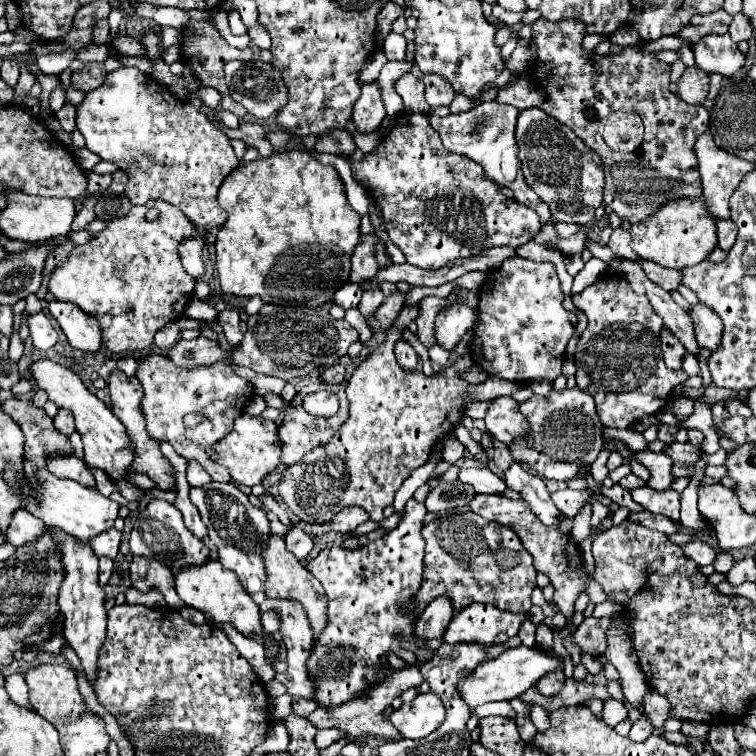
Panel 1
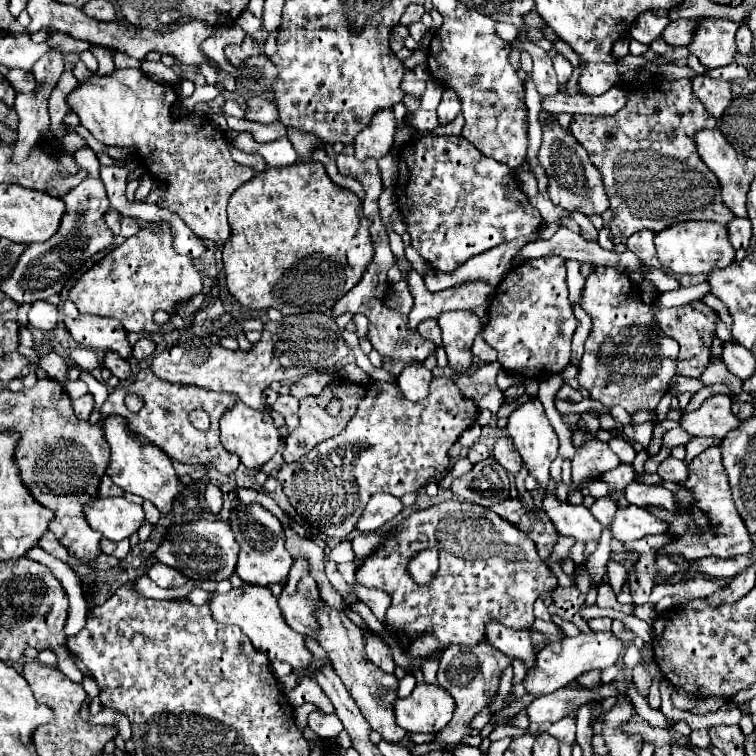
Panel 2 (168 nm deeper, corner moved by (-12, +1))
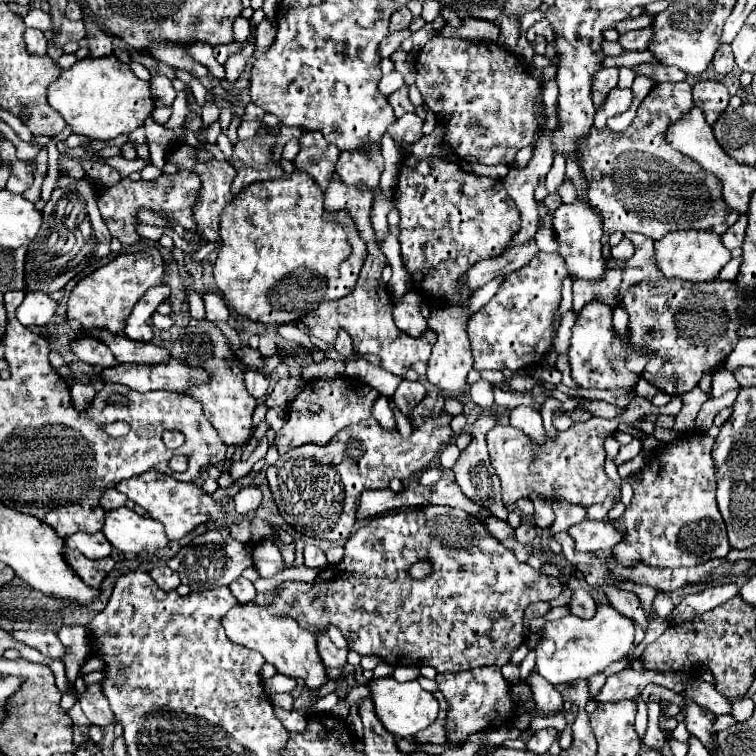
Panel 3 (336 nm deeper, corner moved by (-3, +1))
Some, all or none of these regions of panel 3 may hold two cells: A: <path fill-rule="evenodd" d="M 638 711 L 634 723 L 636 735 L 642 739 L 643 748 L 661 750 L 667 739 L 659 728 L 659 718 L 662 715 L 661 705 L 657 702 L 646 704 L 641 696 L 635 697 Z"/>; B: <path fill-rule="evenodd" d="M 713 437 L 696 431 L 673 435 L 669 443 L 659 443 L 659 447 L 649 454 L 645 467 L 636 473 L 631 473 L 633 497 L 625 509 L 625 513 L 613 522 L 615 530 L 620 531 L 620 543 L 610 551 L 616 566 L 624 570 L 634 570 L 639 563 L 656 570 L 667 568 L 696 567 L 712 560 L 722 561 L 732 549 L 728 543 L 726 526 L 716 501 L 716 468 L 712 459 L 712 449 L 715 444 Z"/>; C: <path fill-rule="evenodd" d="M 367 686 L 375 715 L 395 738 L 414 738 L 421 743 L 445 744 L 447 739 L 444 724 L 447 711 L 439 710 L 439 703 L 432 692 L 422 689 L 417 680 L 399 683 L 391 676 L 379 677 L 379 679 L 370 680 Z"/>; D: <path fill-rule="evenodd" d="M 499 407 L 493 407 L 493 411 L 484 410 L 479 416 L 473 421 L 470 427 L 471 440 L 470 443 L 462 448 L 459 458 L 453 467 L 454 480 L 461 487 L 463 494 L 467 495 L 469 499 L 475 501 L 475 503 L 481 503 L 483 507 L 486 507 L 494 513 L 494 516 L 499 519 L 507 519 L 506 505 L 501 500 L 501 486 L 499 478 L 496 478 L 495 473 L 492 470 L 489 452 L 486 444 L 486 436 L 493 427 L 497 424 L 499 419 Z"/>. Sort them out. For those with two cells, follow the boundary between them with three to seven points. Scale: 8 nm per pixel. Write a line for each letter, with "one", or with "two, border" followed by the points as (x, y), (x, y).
A: two, border (647, 704), (647, 724), (642, 739)
B: one
C: two, border (439, 710), (436, 713), (436, 718), (414, 737)
D: one

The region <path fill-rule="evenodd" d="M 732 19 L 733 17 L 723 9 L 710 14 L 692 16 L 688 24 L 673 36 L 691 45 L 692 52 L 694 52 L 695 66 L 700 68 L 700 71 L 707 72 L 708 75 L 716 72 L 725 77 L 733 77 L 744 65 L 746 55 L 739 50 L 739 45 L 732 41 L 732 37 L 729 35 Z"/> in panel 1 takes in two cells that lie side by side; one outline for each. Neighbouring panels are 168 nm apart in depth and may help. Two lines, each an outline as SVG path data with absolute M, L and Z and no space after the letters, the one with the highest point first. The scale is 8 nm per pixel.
M723 9L710 14L692 16L688 24L681 28L680 32L673 34L673 36L684 40L688 45L696 44L696 41L702 39L703 36L729 33L732 19L733 17Z
M729 33L703 36L702 39L696 41L696 44L692 44L691 47L692 52L694 52L695 66L700 68L700 71L707 72L708 75L716 72L725 77L733 77L737 71L741 70L746 59L745 53L739 50L739 45L732 41Z

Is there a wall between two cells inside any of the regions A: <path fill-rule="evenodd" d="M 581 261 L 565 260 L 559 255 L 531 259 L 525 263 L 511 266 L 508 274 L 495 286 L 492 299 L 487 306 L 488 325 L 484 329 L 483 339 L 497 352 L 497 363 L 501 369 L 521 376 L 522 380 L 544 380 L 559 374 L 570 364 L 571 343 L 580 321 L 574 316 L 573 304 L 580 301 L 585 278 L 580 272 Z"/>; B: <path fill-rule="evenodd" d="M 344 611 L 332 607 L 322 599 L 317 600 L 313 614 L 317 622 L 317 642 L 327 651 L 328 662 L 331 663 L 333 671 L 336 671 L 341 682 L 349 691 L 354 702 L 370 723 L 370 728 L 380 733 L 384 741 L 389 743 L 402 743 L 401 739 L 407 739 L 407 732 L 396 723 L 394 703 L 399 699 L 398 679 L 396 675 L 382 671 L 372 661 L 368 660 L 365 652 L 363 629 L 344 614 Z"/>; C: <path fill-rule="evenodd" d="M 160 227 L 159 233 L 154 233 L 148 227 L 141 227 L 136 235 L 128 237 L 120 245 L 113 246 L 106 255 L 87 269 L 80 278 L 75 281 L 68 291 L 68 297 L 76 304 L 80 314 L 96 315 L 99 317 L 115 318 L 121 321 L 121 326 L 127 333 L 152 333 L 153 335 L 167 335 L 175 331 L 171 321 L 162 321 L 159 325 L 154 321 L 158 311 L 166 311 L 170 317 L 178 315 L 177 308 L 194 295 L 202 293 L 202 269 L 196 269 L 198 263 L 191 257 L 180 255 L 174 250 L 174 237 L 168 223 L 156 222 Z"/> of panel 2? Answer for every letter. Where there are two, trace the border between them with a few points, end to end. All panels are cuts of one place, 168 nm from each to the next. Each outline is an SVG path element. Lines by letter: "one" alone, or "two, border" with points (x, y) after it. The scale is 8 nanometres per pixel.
A: two, border (565, 260), (568, 297), (573, 303)
B: one
C: one

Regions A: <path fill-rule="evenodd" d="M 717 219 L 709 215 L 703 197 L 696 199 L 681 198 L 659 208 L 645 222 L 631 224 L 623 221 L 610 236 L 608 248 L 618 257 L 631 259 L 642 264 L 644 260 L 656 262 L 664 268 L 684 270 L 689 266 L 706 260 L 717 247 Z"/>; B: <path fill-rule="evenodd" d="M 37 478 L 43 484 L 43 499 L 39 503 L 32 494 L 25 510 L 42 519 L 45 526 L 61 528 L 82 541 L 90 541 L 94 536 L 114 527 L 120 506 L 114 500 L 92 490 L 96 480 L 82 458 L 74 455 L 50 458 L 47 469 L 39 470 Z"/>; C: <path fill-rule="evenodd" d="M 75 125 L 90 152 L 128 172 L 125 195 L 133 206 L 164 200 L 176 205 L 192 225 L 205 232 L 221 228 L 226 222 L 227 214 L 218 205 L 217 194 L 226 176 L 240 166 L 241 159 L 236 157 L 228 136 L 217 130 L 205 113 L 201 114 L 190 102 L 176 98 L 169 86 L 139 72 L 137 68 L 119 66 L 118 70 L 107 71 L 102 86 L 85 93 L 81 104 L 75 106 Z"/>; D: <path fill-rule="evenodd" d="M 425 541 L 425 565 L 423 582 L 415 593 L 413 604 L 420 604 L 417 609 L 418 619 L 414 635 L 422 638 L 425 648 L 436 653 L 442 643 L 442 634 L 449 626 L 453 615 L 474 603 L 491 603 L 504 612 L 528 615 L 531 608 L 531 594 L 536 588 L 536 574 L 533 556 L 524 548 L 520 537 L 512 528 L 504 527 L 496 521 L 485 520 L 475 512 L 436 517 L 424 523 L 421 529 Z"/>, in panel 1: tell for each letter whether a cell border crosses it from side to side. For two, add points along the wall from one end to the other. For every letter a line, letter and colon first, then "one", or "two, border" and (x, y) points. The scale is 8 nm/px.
A: two, border (620, 227), (624, 227), (629, 232), (631, 249), (643, 260)
B: two, border (46, 469), (58, 477), (73, 479), (77, 483), (91, 488)
C: one
D: two, border (419, 612), (437, 596), (445, 595), (450, 601), (453, 614)

